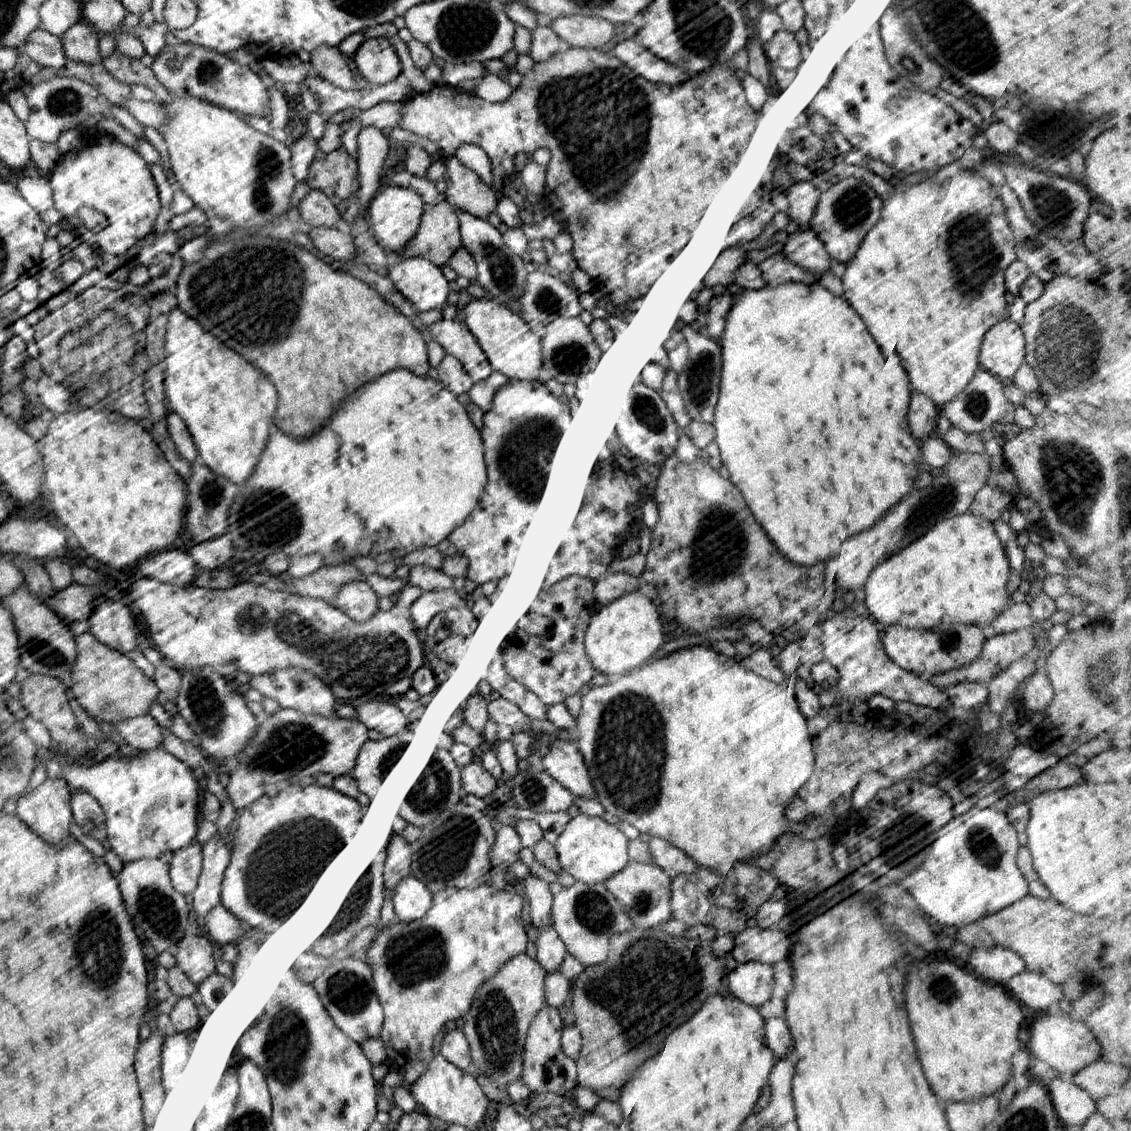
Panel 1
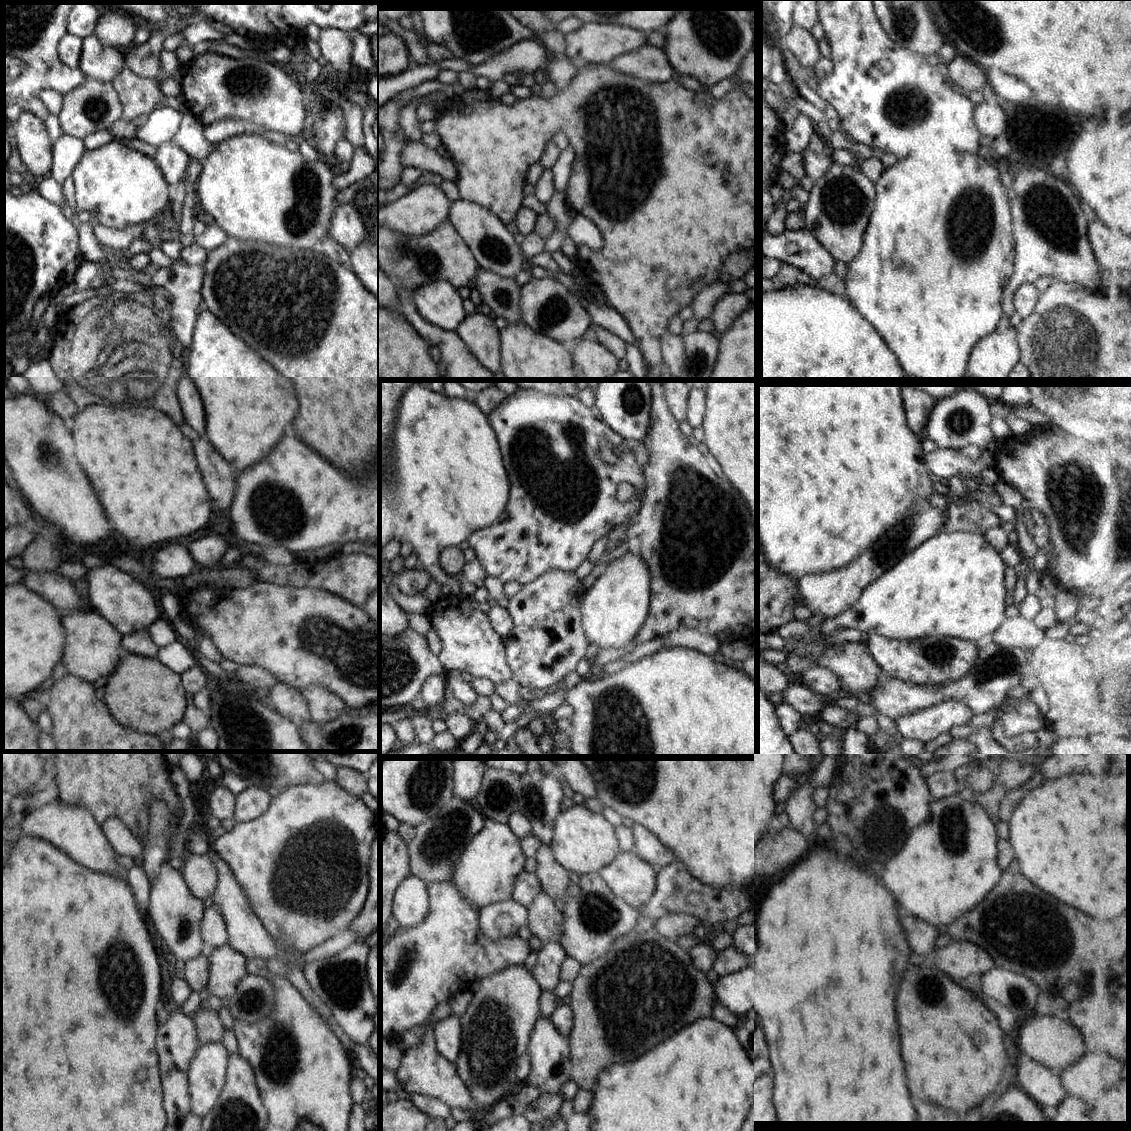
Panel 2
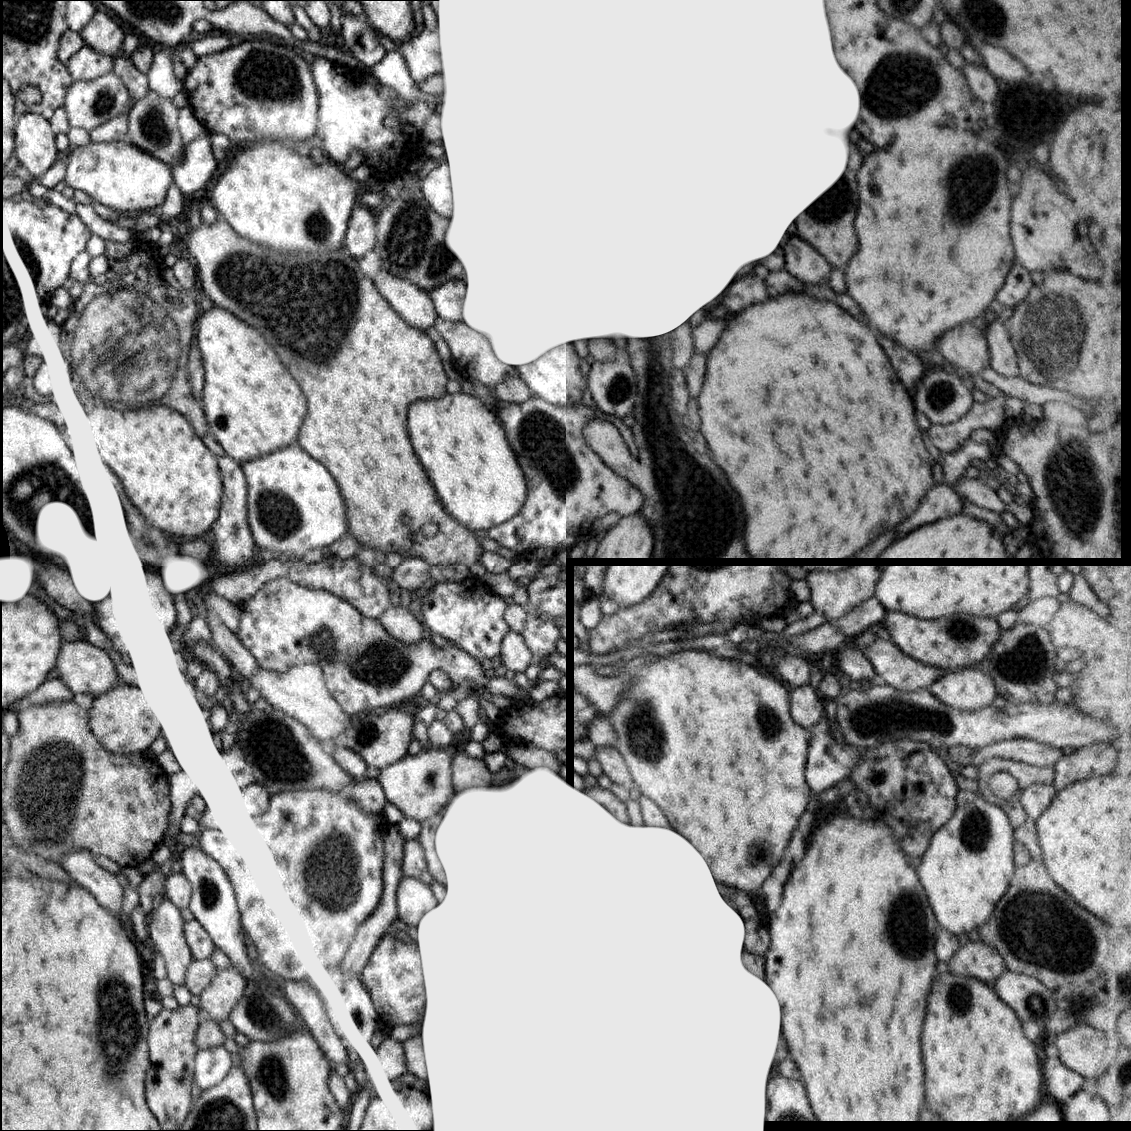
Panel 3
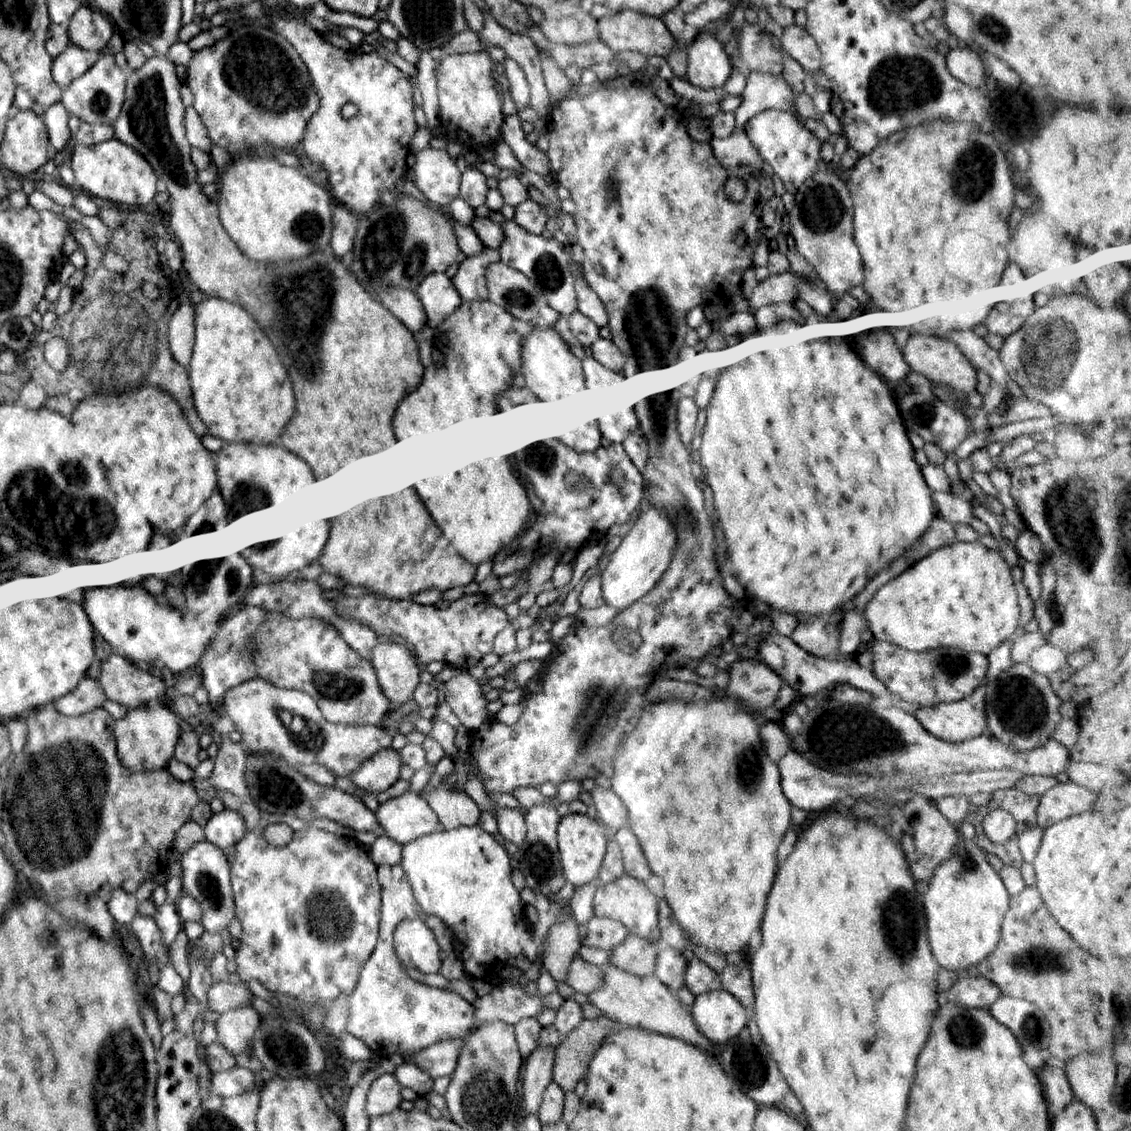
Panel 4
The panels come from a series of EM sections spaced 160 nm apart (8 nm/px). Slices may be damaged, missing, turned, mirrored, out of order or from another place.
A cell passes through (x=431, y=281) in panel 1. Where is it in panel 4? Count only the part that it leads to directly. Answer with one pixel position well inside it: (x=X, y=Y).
(x=438, y=295)

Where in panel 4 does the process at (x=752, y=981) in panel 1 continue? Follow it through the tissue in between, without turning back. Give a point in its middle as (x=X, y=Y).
(x=718, y=1016)

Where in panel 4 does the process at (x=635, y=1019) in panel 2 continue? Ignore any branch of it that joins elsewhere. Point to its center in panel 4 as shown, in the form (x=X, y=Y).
(x=573, y=1057)

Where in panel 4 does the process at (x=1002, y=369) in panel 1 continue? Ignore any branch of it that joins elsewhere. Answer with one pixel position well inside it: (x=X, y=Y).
(x=939, y=360)

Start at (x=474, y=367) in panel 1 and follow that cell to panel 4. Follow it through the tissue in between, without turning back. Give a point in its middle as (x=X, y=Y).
(x=470, y=281)

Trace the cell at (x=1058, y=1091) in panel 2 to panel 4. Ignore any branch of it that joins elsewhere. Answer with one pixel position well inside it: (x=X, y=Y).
(x=1058, y=1092)

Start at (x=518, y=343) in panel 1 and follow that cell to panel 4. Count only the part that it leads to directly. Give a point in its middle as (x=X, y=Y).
(x=551, y=370)

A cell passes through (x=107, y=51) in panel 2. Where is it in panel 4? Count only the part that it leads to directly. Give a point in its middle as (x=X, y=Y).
(x=73, y=64)

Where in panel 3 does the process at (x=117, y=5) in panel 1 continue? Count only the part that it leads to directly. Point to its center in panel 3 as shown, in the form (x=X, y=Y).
(x=103, y=35)

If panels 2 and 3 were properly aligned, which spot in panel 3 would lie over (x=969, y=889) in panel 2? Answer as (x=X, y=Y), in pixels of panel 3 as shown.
(x=988, y=887)

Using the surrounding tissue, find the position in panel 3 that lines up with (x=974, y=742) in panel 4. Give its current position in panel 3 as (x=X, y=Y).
(x=991, y=713)

